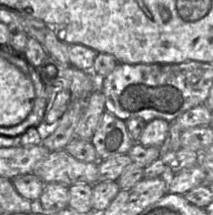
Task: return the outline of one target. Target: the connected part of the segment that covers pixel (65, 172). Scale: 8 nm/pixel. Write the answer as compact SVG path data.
M63 149L49 152L33 173L44 183L93 185L98 182L98 162L79 161Z

